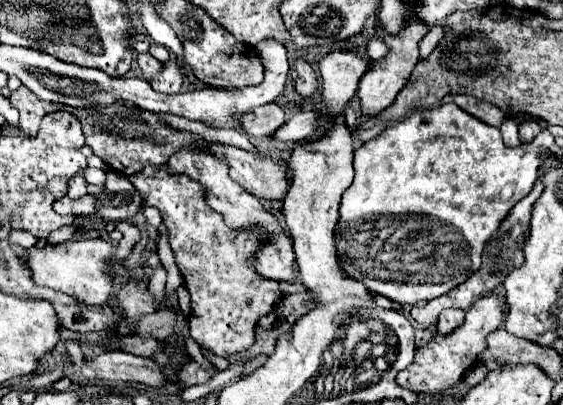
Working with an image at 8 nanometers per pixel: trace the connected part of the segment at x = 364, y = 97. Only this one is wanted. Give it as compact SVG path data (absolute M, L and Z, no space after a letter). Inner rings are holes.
M412 16L412 18L408 18L408 22L406 22L406 26L398 32L398 34L386 34L384 30L382 30L382 24L378 24L378 20L374 22L374 30L376 30L376 36L380 38L380 40L384 40L384 44L390 48L388 50L388 54L384 56L384 58L380 58L380 60L376 60L376 62L372 62L372 66L368 68L368 72L362 76L362 80L360 80L360 86L358 86L358 96L360 96L360 100L362 100L362 114L366 114L366 116L374 116L374 114L378 114L378 112L382 112L384 108L388 108L394 100L396 100L396 96L398 96L398 92L404 88L404 84L408 82L408 78L410 78L410 72L412 72L412 68L416 66L416 62L418 62L418 42L430 32L430 26L428 24L424 24L424 22L420 22L416 16Z

